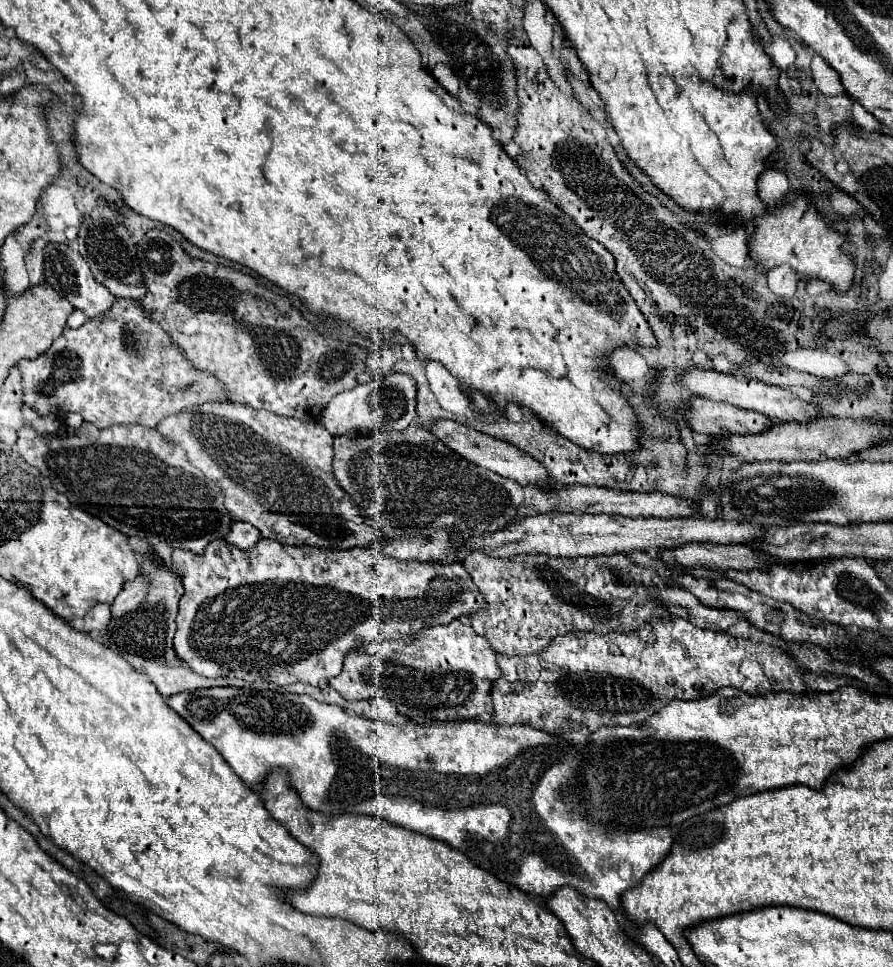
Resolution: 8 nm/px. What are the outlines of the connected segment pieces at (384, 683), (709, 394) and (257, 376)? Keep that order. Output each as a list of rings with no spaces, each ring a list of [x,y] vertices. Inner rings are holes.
[[[461,619],[451,621],[449,625],[433,625],[425,627],[419,633],[399,639],[399,641],[383,641],[383,647],[377,647],[377,653],[367,649],[351,651],[345,655],[343,671],[329,681],[333,689],[337,689],[347,701],[383,697],[397,705],[397,709],[405,717],[423,717],[423,719],[439,719],[439,721],[461,721],[461,719],[479,719],[485,715],[493,715],[491,687],[503,675],[497,665],[497,653],[489,645],[489,641],[477,635],[471,625]],[[427,681],[425,687],[421,683]]]
[[[693,369],[693,371],[685,373],[683,379],[679,379],[679,381],[685,387],[689,387],[695,395],[707,397],[711,401],[723,401],[723,403],[731,403],[735,407],[751,409],[751,411],[763,413],[767,417],[775,417],[777,421],[813,421],[821,415],[819,407],[815,403],[799,399],[789,389],[781,389],[781,387],[767,385],[767,383],[761,383],[761,381],[751,381],[747,377],[735,377],[735,375],[723,375],[723,373],[717,373],[717,371]]]
[[[159,229],[147,231],[137,249],[145,253],[151,267],[141,269],[143,285],[147,287],[145,297],[139,299],[141,309],[147,317],[159,323],[165,333],[169,333],[171,343],[183,351],[197,371],[207,371],[223,383],[231,401],[267,409],[281,417],[317,421],[319,413],[335,393],[343,393],[357,385],[357,375],[363,373],[367,365],[367,349],[323,335],[301,315],[301,311],[293,307],[287,297],[275,295],[253,277],[239,271],[185,255],[173,237]]]

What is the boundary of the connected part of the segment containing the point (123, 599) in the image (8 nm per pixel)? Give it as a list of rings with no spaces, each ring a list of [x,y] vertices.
[[[139,575],[135,581],[127,583],[127,587],[111,603],[111,617],[121,617],[121,615],[137,609],[145,595],[147,595],[147,581]]]

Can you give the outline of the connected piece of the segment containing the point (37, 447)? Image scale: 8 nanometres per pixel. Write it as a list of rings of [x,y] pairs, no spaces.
[[[83,423],[79,427],[79,435],[69,429],[39,435],[25,425],[19,429],[17,451],[29,465],[37,467],[45,477],[49,477],[57,491],[67,493],[71,503],[101,517],[103,522],[117,527],[129,537],[145,537],[151,547],[167,545],[169,549],[203,553],[203,549],[211,541],[221,539],[231,525],[231,517],[223,505],[219,487],[213,481],[207,481],[207,477],[203,477],[203,473],[191,465],[179,445],[167,441],[155,429],[143,425],[111,425],[109,429],[97,429],[91,423]]]

